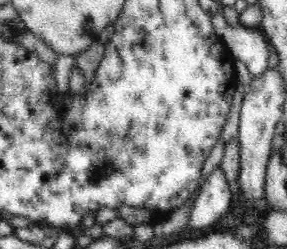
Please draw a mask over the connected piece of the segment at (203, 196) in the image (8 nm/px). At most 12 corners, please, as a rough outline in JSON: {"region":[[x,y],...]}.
{"region":[[218,165],[200,186],[186,228],[212,227],[233,206]]}

